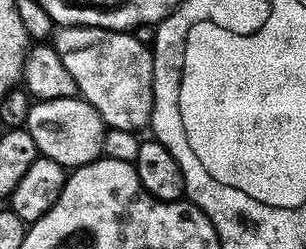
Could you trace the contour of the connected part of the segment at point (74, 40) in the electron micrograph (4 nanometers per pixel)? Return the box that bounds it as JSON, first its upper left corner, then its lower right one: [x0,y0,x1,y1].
[52,26,153,132]

